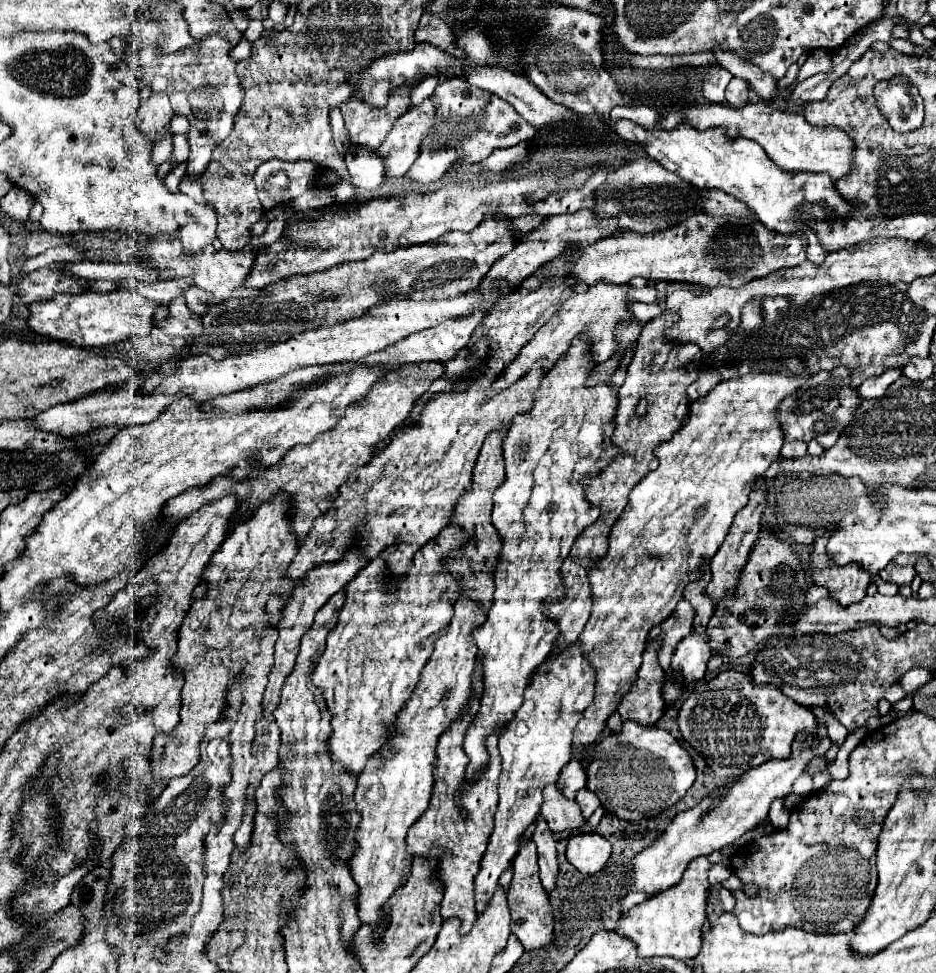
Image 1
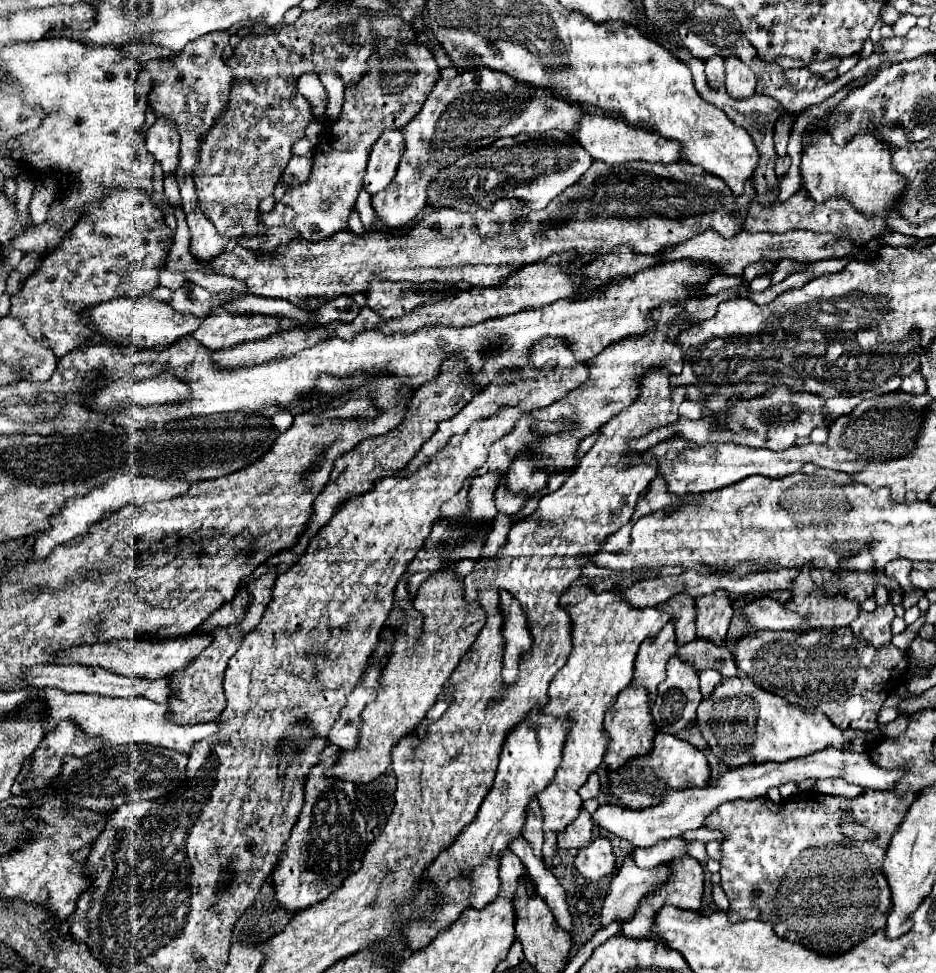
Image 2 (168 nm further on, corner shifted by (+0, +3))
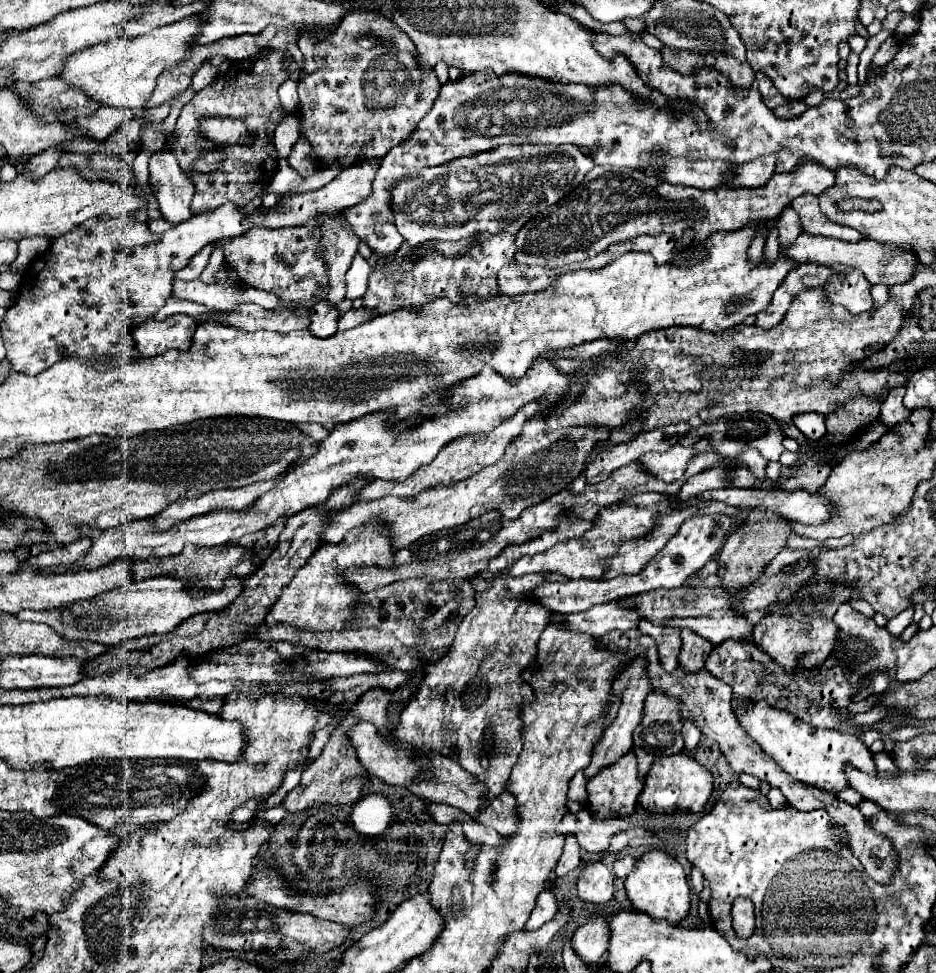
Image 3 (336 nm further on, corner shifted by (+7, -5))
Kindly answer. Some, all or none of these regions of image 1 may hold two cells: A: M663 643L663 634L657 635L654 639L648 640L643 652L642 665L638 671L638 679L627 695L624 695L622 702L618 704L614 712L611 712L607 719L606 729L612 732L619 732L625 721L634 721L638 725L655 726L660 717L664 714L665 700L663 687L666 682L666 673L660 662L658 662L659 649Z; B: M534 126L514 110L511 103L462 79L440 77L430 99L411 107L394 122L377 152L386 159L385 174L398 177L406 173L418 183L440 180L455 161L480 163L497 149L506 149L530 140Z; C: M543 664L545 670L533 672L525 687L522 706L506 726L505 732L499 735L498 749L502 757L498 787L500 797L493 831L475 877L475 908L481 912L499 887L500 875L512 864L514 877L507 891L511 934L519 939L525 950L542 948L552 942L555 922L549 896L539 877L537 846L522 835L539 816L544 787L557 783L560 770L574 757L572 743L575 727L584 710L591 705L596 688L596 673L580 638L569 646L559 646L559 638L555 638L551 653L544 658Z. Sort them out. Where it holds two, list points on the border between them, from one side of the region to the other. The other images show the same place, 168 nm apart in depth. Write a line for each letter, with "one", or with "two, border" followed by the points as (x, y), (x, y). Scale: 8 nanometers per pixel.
A: one
B: two, border (431, 97), (436, 110), (435, 119), (431, 129), (422, 138), (419, 154), (407, 172)
C: two, border (521, 836), (518, 838), (517, 850), (511, 863)

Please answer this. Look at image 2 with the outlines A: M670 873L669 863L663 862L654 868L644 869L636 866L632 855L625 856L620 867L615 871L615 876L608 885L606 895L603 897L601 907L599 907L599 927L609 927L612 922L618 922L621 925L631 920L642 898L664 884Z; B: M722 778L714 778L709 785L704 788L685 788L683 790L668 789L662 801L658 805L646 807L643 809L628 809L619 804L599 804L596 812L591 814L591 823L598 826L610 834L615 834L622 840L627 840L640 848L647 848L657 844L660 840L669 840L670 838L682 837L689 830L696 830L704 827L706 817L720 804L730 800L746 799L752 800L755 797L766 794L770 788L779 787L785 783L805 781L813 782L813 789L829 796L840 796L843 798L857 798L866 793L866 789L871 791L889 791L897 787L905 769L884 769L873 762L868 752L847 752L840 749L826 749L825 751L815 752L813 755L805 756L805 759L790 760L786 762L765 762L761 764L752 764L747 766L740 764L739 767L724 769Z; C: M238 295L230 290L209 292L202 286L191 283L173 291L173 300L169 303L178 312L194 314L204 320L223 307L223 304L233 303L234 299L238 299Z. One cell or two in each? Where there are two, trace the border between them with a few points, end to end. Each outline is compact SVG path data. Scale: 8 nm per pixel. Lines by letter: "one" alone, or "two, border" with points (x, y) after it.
A: one
B: two, border (813, 782), (821, 778), (843, 778), (848, 783), (861, 785), (865, 789)
C: one

